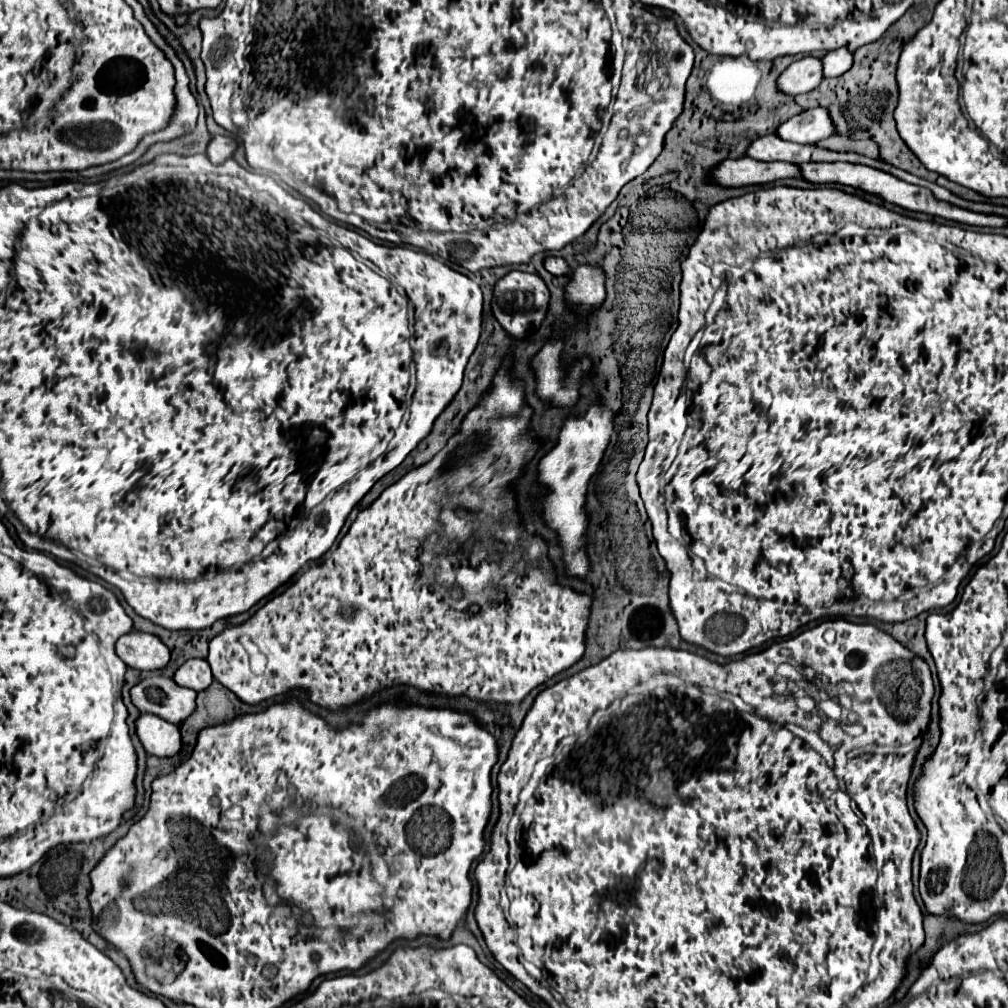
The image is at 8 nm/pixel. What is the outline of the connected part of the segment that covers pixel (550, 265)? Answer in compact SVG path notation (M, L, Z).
M545 257L545 261L543 261L543 267L551 273L551 275L567 275L571 269L569 269L569 265L561 259L561 257Z

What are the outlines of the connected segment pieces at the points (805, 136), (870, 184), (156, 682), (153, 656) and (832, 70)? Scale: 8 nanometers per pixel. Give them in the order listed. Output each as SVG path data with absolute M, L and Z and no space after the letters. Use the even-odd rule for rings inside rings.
M823 107L801 111L799 115L779 125L777 129L777 137L781 137L783 141L809 143L809 145L829 135L833 135L833 121L829 119L829 113Z
M801 163L801 177L813 185L829 185L829 183L839 183L839 185L849 185L853 189L859 189L863 193L875 195L887 203L893 203L901 209L907 211L917 211L917 213L927 213L927 215L937 215L949 221L957 221L957 223L967 223L967 225L981 225L981 227L1005 227L1005 219L995 217L995 215L983 215L983 213L973 213L961 207L955 207L951 203L939 201L933 197L933 193L925 187L917 187L911 183L905 183L889 173L871 169L867 165L851 165L851 163Z
M153 675L131 687L131 703L141 713L151 713L179 725L181 719L195 711L195 691L177 685L169 677Z
M131 631L119 637L115 653L127 667L137 671L155 671L169 663L169 649L161 643L161 639L141 631Z
M841 47L825 53L821 63L823 63L823 77L837 77L849 71L849 67L853 65L853 53Z

